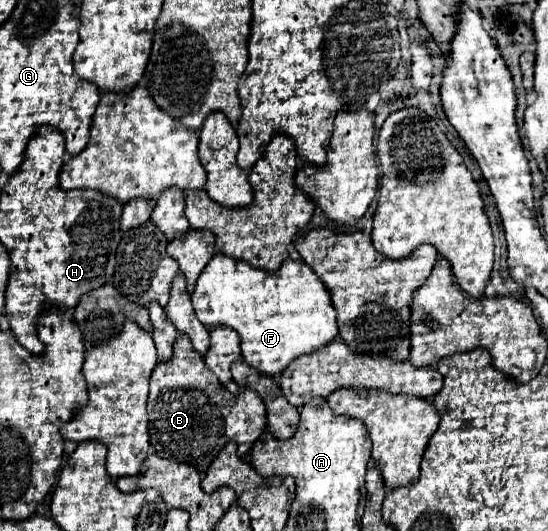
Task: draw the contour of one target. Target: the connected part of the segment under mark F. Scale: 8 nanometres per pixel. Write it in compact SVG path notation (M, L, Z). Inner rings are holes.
M215 254L209 260L209 264L203 268L201 276L197 278L197 286L191 294L191 300L195 314L203 326L211 328L217 324L225 324L235 328L241 338L243 360L267 376L281 374L291 360L295 360L301 354L309 354L315 352L317 348L323 348L339 332L335 308L327 286L303 260L287 258L277 272L265 272L259 268L251 268L249 262Z

